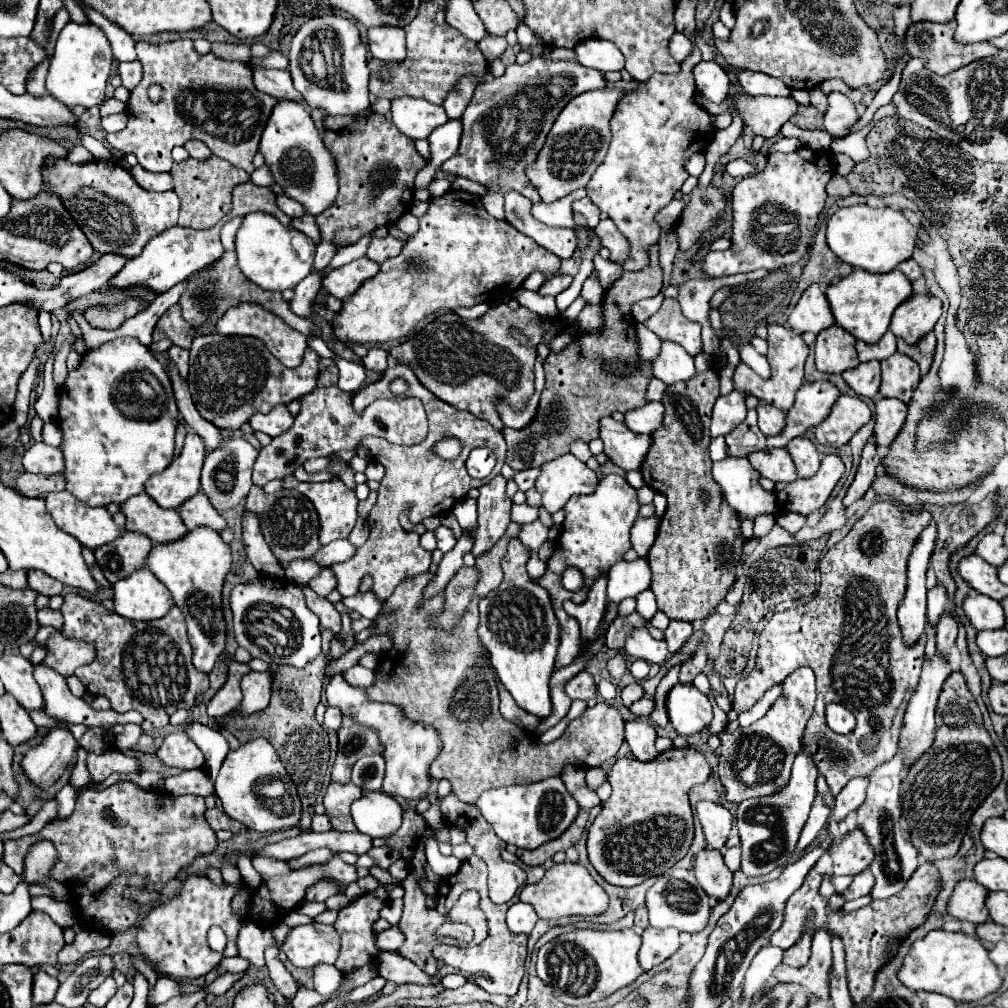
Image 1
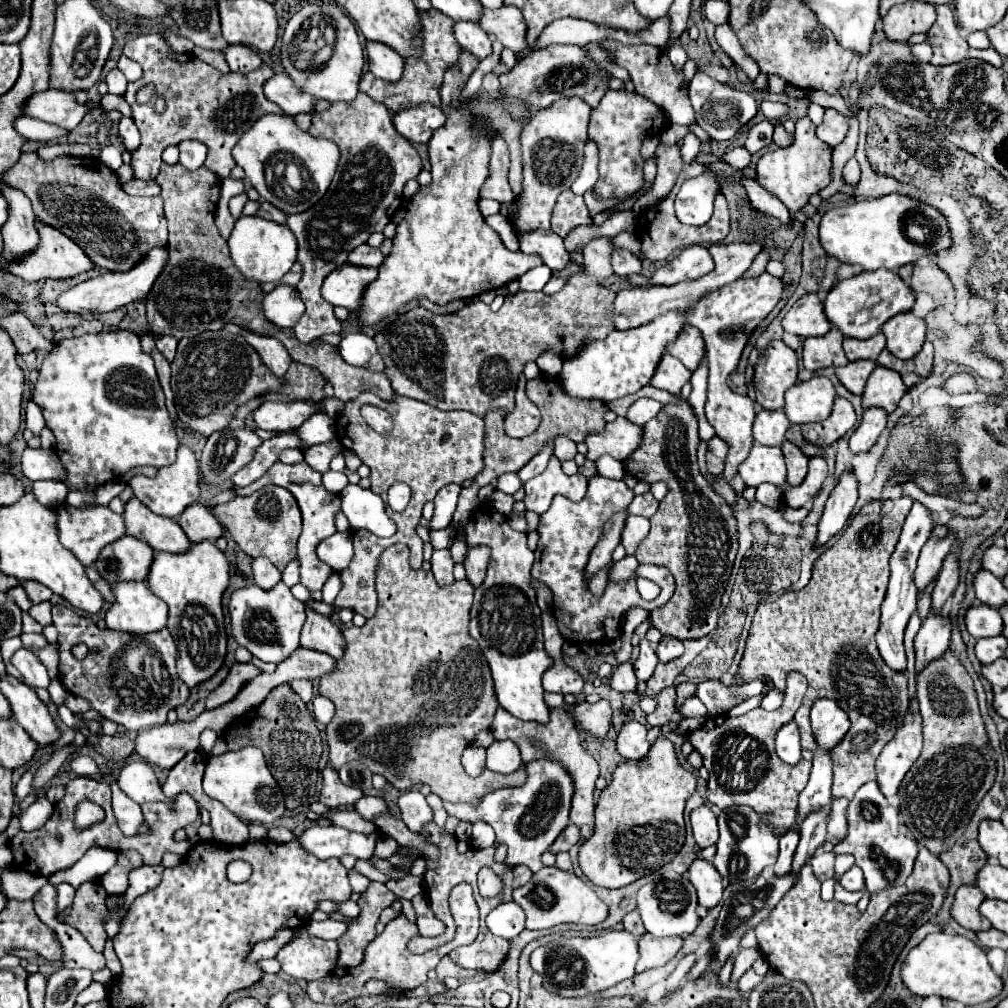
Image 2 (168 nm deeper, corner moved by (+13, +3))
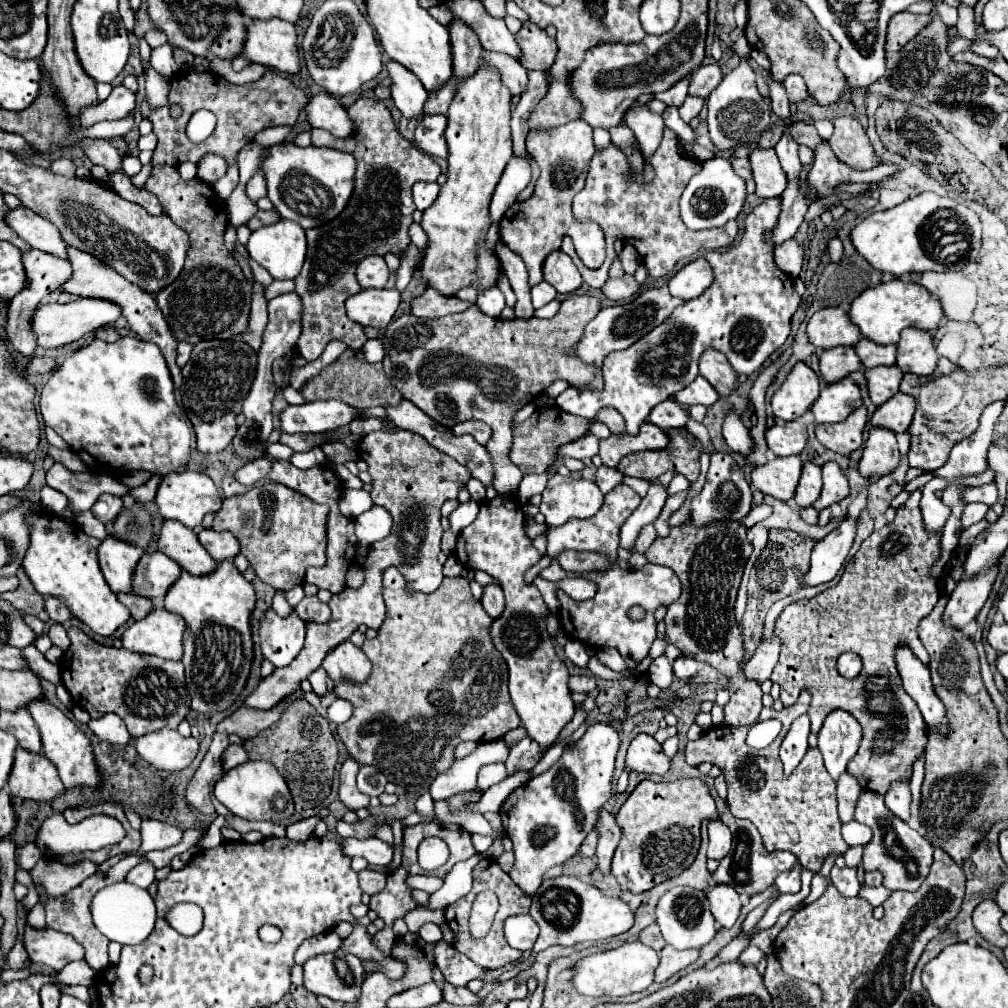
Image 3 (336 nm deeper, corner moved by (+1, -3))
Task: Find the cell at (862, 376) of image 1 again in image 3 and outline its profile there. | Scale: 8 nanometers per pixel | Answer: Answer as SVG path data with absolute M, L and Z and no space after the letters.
M893 365L893 367L867 369L865 377L867 377L871 401L879 407L879 405L883 405L887 399L891 399L895 393L899 393L899 383L901 383L901 379L903 379L903 373L899 371L897 365Z

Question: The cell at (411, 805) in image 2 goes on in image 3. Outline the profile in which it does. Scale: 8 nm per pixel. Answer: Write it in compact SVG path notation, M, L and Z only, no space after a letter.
M425 791L425 793L417 799L417 811L419 811L423 817L431 817L431 815L433 815L433 799L431 799L429 791Z

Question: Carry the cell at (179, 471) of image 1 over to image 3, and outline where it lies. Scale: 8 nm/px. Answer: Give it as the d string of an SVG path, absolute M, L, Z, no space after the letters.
M187 469L185 473L169 473L169 475L165 475L165 479L159 485L155 501L159 505L159 513L165 519L175 519L175 521L181 521L183 525L187 525L189 529L195 529L195 527L201 525L201 521L203 521L203 517L207 513L217 513L219 511L223 499L221 499L215 483L211 481L209 475Z

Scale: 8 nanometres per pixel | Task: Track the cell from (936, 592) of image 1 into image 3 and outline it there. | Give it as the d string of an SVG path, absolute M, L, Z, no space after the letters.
M969 503L969 505L965 505L963 517L961 517L961 529L967 529L973 523L981 521L987 511L989 511L989 507L985 503Z

